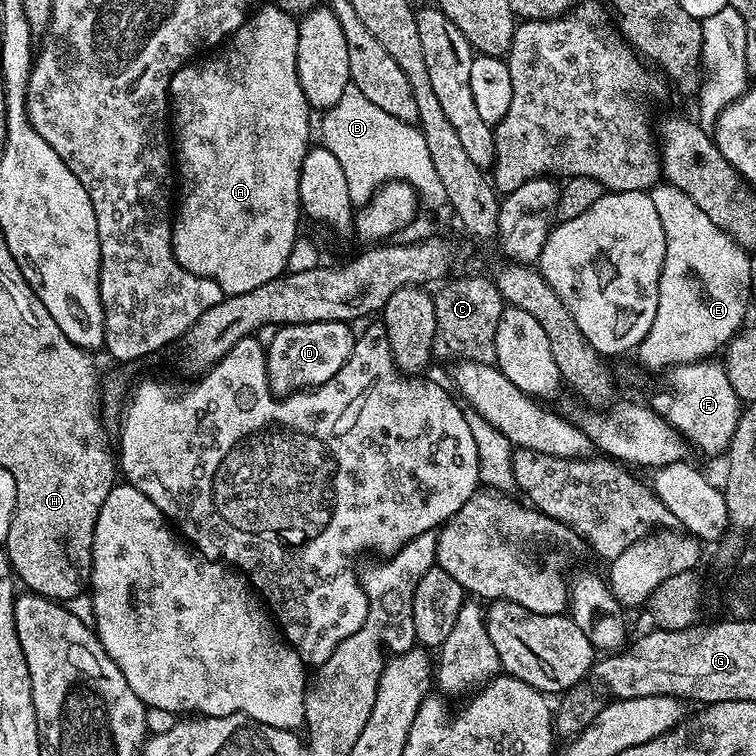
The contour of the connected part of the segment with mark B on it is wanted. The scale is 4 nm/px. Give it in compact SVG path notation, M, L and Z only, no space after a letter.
M351 84L342 92L338 102L327 109L323 116L321 143L341 163L353 205L367 204L381 185L403 180L415 189L421 210L411 223L402 229L401 241L416 243L437 237L448 220L451 221L452 211L446 198L446 190L439 181L430 150L426 147L426 140L419 127L404 123L386 110L379 109L370 98L366 98Z

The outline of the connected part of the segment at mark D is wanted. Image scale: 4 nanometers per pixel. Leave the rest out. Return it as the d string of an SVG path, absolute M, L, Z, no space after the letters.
M306 322L277 327L273 340L266 344L268 381L273 393L282 397L330 382L354 350L357 333L352 328L348 322Z

